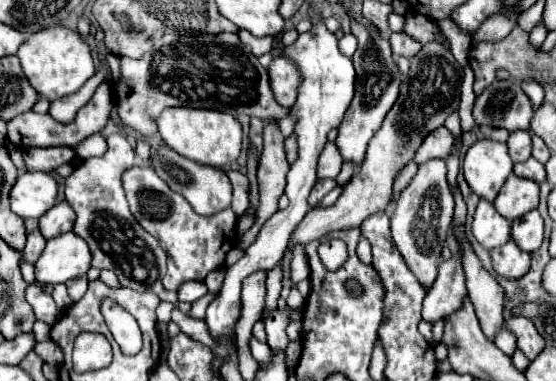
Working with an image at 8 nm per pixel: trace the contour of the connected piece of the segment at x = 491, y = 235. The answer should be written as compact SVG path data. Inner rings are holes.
M480 199L472 221L472 235L488 251L502 247L510 239L510 221L504 219L492 203Z

